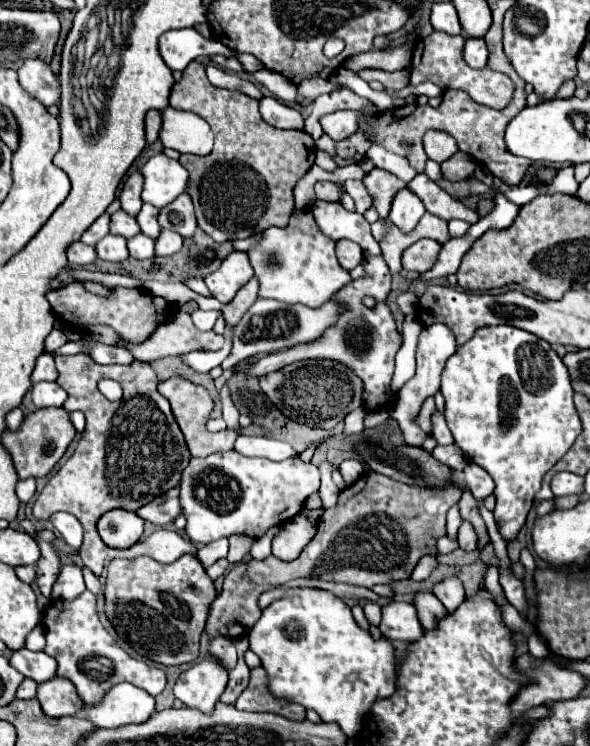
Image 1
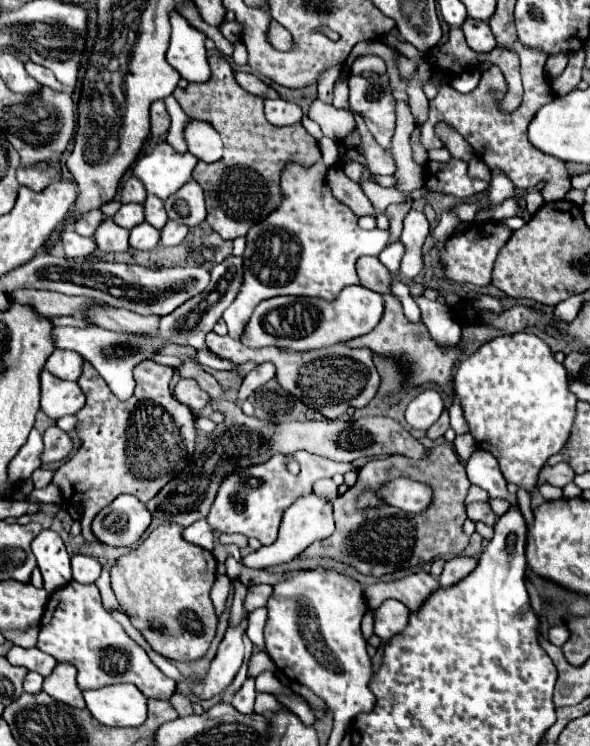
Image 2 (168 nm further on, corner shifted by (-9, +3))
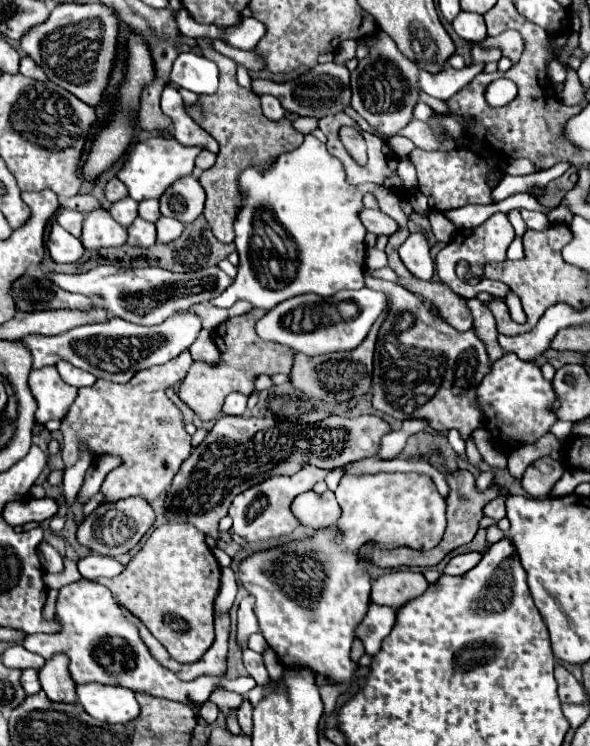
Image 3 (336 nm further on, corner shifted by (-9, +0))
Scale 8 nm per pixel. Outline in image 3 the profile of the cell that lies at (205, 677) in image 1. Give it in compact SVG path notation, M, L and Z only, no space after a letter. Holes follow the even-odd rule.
M249 595L239 603L239 611L237 611L237 645L239 645L241 651L247 649L247 637L251 633L259 631L253 607L255 607L255 599L251 599Z

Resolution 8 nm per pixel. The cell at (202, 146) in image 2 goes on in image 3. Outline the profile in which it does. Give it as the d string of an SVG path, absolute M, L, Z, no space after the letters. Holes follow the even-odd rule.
M203 149L201 153L199 153L199 157L197 157L197 161L195 161L195 171L193 171L193 175L197 177L201 171L205 171L205 169L209 169L213 163L215 163L215 153L213 151L209 151L209 149Z

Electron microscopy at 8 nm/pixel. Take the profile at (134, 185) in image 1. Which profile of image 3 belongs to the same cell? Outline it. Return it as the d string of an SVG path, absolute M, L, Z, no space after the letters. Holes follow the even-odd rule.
M115 177L115 179L109 179L109 183L107 183L107 187L105 187L105 195L107 195L109 201L115 203L115 201L127 197L127 187L123 187L123 183L119 183L117 177Z

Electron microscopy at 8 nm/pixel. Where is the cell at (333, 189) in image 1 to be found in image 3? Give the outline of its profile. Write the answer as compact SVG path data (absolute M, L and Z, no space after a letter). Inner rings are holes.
M363 209L359 213L359 219L365 225L365 229L375 233L375 235L387 235L389 237L391 233L397 231L397 223L391 217L387 217L385 213L381 213L379 209Z

